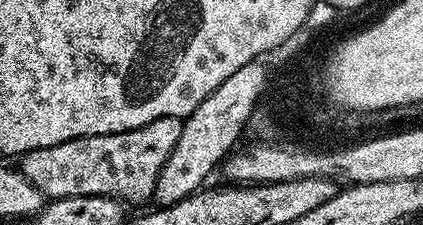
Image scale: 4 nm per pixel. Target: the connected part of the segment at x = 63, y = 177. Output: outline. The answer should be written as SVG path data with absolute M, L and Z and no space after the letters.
M178 116L158 118L118 134L83 136L58 146L30 150L19 157L18 169L45 198L61 200L67 196L109 196L125 205L151 201L158 174L170 158L170 150L182 135L184 120Z

